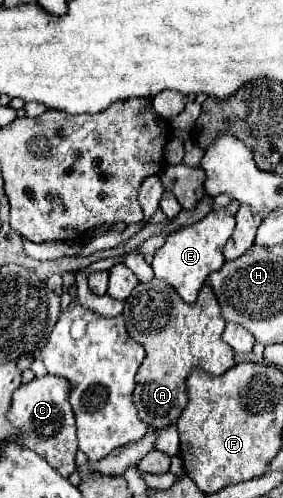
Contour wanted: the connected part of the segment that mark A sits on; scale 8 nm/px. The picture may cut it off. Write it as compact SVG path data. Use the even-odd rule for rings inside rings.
M164 281L138 283L124 303L124 319L128 335L146 349L146 359L136 373L134 403L140 419L152 429L162 429L178 421L188 403L186 379L192 369L222 375L234 367L234 351L222 341L226 321L210 285L200 289L194 303L184 303L176 289Z

